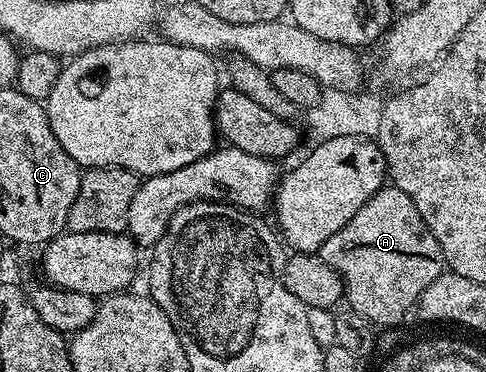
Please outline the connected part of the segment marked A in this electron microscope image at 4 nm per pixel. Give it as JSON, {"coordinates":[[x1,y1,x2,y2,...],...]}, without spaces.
{"coordinates":[[384,185,376,195,369,197,369,201,365,201,365,205,361,205,361,209,357,209,357,213,353,213,353,217,349,217,349,221,345,225,341,225,341,229,337,229,337,233,333,233,333,237,329,237,329,241,325,241,325,245,321,245,317,253,325,261,325,265,329,265,343,279,346,306,361,317,365,317,379,329,401,322,407,311,409,313,414,308,421,293,425,293,425,289,429,289,429,285,433,285,433,281,437,281,437,277,442,275,445,270,441,245,437,245,437,237,433,237,433,233,429,233,429,225,425,225,425,221,421,221,421,213,417,213,417,205,413,205,413,201,409,201,409,197,405,197,405,193,401,193,401,189,397,189,393,185]]}

